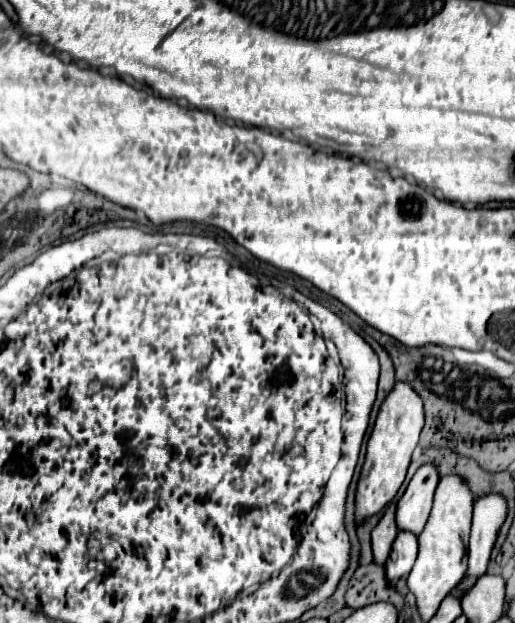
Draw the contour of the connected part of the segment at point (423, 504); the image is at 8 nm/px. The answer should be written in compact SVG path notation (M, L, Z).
M424 464L422 468L418 468L406 492L396 502L398 530L408 530L410 534L420 536L432 508L432 496L436 486L438 486L438 474L434 464Z

